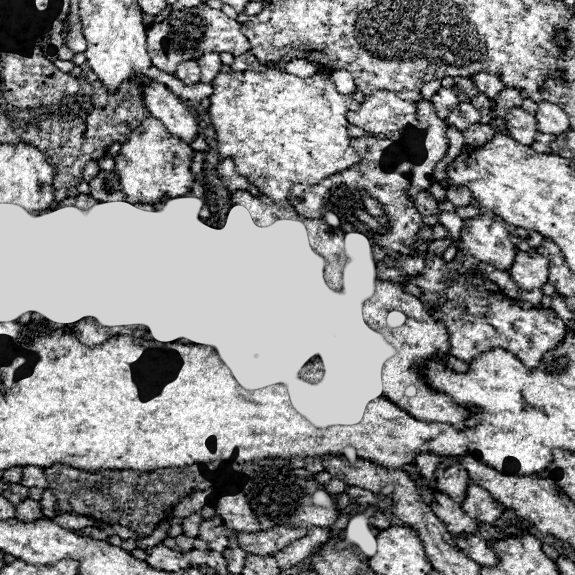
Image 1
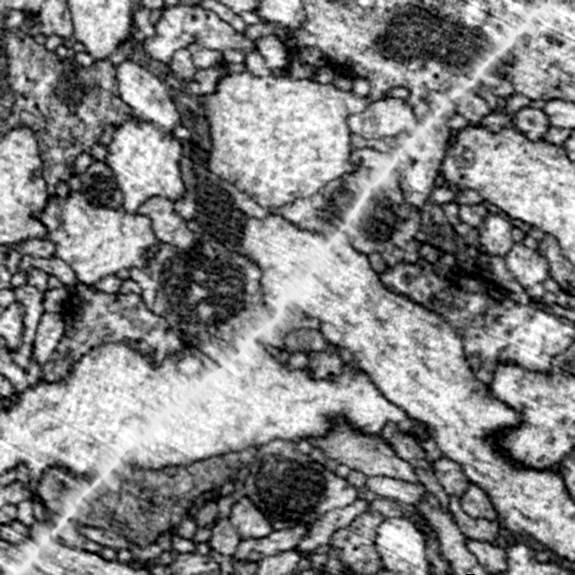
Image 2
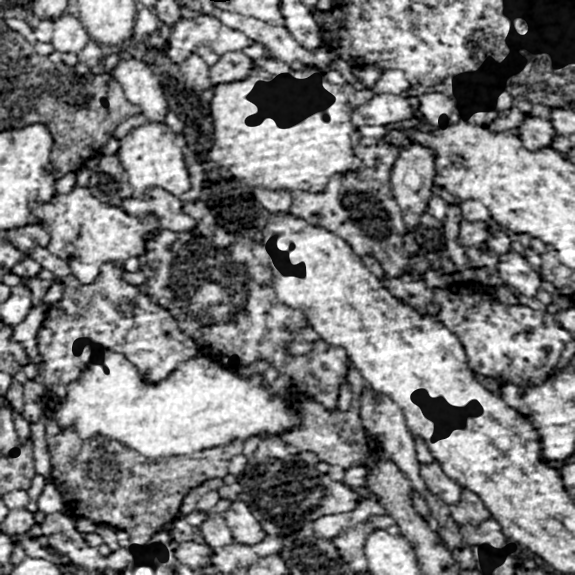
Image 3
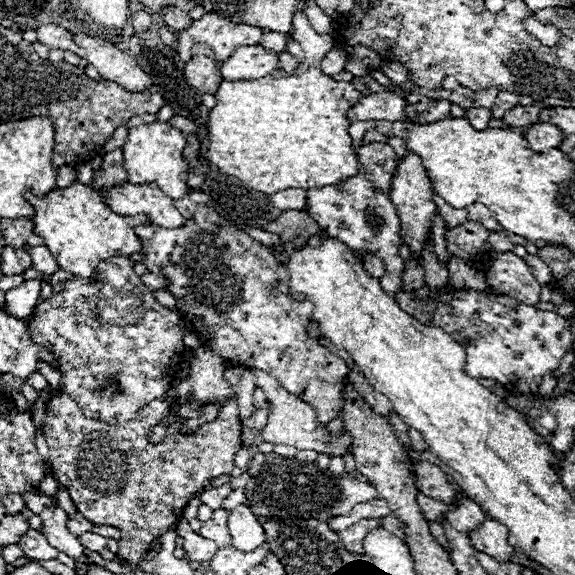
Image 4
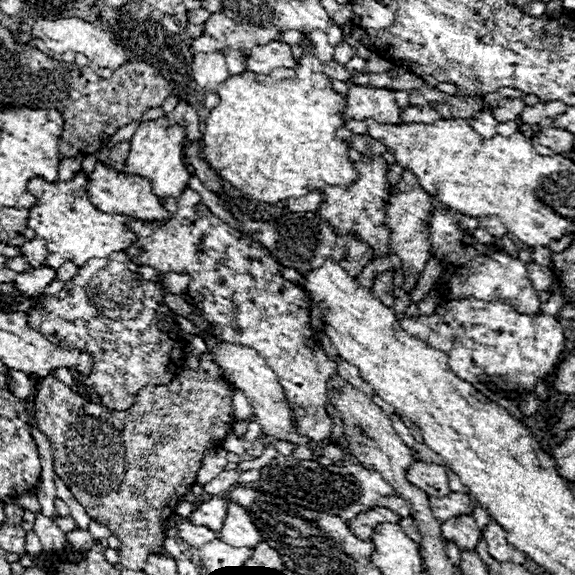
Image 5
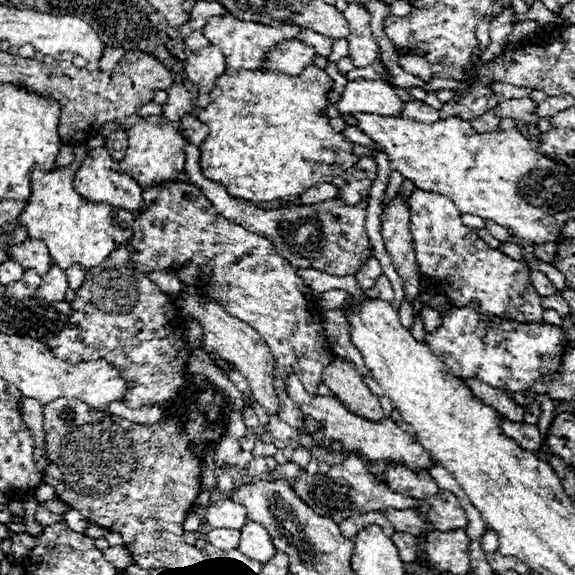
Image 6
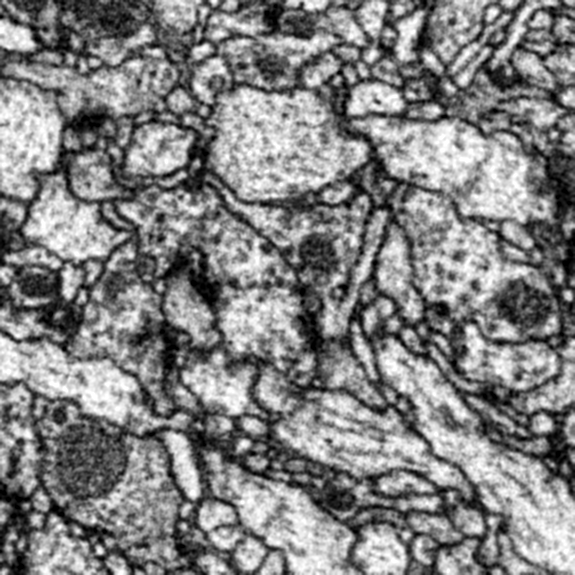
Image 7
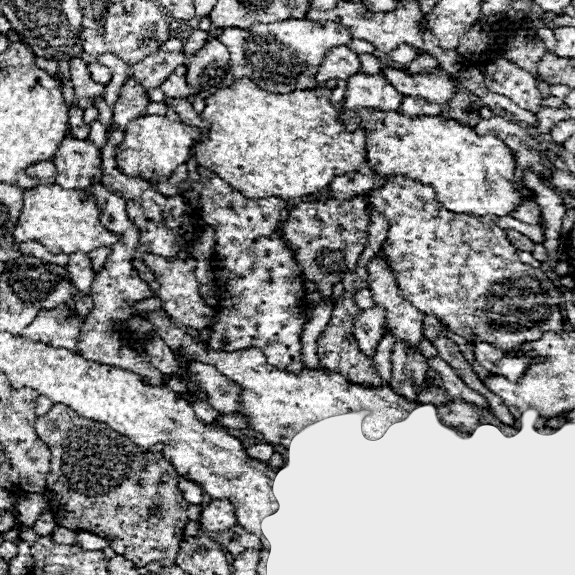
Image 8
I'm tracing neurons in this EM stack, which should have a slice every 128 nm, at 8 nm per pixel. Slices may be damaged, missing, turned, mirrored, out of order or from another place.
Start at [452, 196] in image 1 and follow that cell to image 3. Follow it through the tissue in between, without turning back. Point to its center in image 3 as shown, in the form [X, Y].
[471, 211]

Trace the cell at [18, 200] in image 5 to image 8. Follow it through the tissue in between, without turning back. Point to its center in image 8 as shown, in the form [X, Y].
[23, 113]

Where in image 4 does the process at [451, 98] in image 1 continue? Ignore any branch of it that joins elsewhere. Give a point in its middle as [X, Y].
[429, 111]

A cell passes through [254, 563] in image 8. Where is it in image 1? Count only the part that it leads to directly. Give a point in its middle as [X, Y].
[232, 505]

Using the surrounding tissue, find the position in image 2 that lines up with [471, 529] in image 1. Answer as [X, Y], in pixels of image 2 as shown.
[474, 525]

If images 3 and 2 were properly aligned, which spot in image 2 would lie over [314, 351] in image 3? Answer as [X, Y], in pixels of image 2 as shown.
[316, 352]

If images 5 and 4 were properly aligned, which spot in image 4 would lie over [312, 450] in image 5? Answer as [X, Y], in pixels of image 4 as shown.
[311, 454]

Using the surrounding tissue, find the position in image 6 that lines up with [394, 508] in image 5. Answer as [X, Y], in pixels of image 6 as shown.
[380, 515]

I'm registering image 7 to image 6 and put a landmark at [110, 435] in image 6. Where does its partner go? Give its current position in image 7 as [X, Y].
[105, 437]

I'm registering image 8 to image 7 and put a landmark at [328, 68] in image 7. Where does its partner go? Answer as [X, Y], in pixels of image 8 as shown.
[323, 60]

